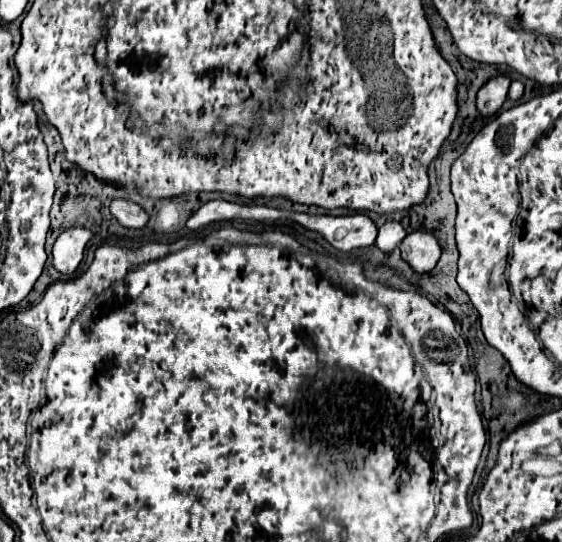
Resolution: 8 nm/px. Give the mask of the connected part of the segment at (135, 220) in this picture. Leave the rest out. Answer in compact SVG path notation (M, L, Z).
M113 199L109 205L109 211L123 227L129 227L129 229L141 229L149 221L147 211L141 205L127 199Z

